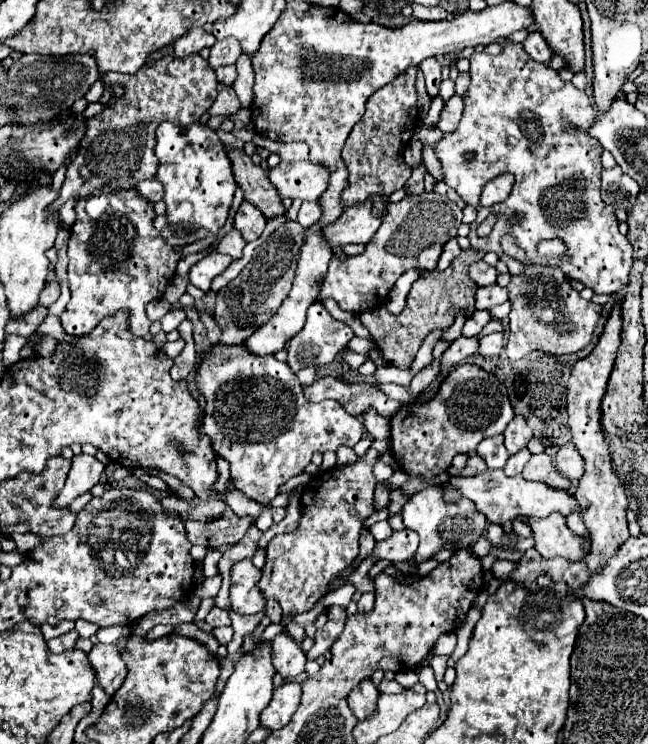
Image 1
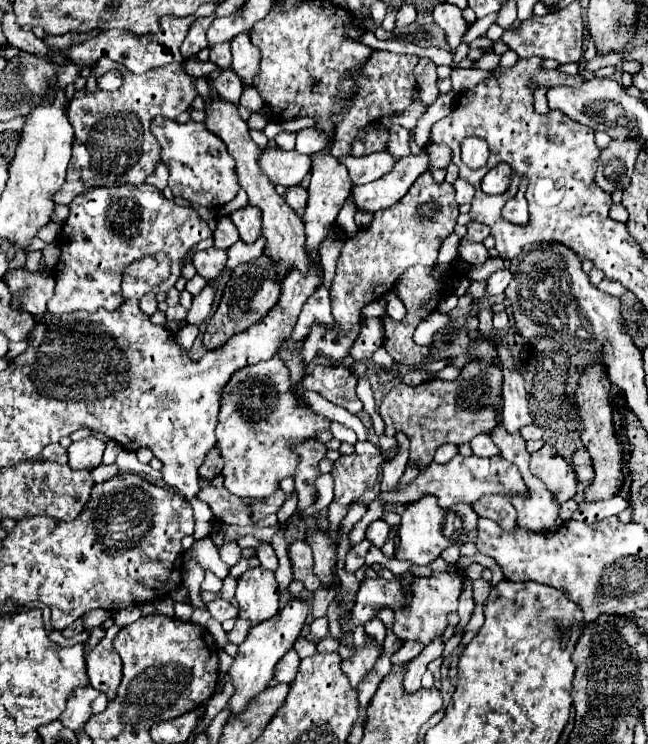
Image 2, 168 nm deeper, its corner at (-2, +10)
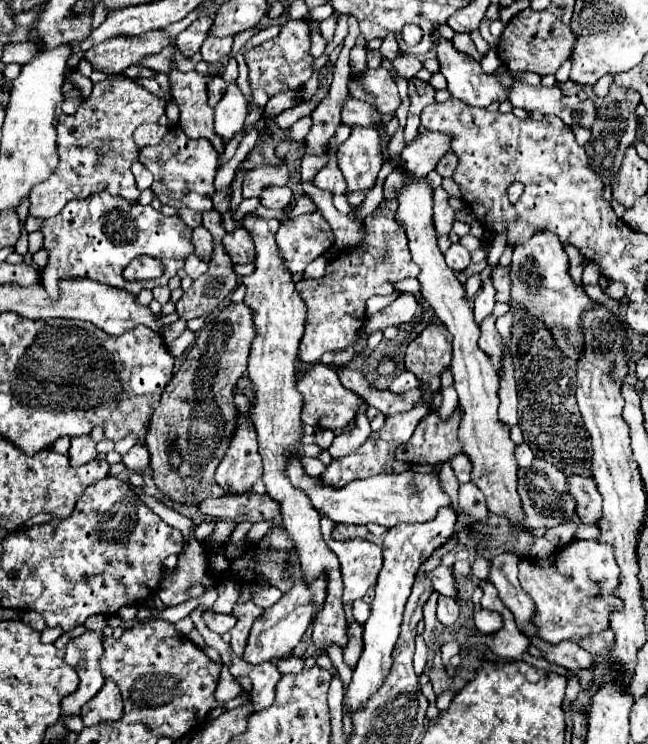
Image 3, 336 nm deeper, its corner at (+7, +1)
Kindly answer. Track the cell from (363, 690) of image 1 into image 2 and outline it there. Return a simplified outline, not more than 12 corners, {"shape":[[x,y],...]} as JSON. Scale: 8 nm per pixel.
{"shape":[[379,646],[357,648],[343,660],[341,670],[357,690],[373,670]]}

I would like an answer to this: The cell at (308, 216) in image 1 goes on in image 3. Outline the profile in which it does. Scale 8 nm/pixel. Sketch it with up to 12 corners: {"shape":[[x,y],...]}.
{"shape":[[268,187],[260,203],[270,209],[284,209],[292,199],[292,191]]}

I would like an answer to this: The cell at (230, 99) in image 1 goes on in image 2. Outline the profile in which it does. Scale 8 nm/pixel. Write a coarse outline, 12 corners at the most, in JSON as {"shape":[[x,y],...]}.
{"shape":[[223,70],[211,86],[225,102],[239,104],[243,86],[235,72]]}

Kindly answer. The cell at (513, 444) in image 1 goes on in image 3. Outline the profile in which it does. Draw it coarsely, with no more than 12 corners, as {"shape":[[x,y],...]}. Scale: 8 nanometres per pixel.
{"shape":[[494,315],[482,319],[478,345],[502,369],[502,337]]}

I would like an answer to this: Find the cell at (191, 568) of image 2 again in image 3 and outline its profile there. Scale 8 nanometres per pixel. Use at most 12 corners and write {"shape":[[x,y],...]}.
{"shape":[[232,653],[232,675],[252,681],[252,713],[272,705],[280,673],[274,663],[248,665]]}

